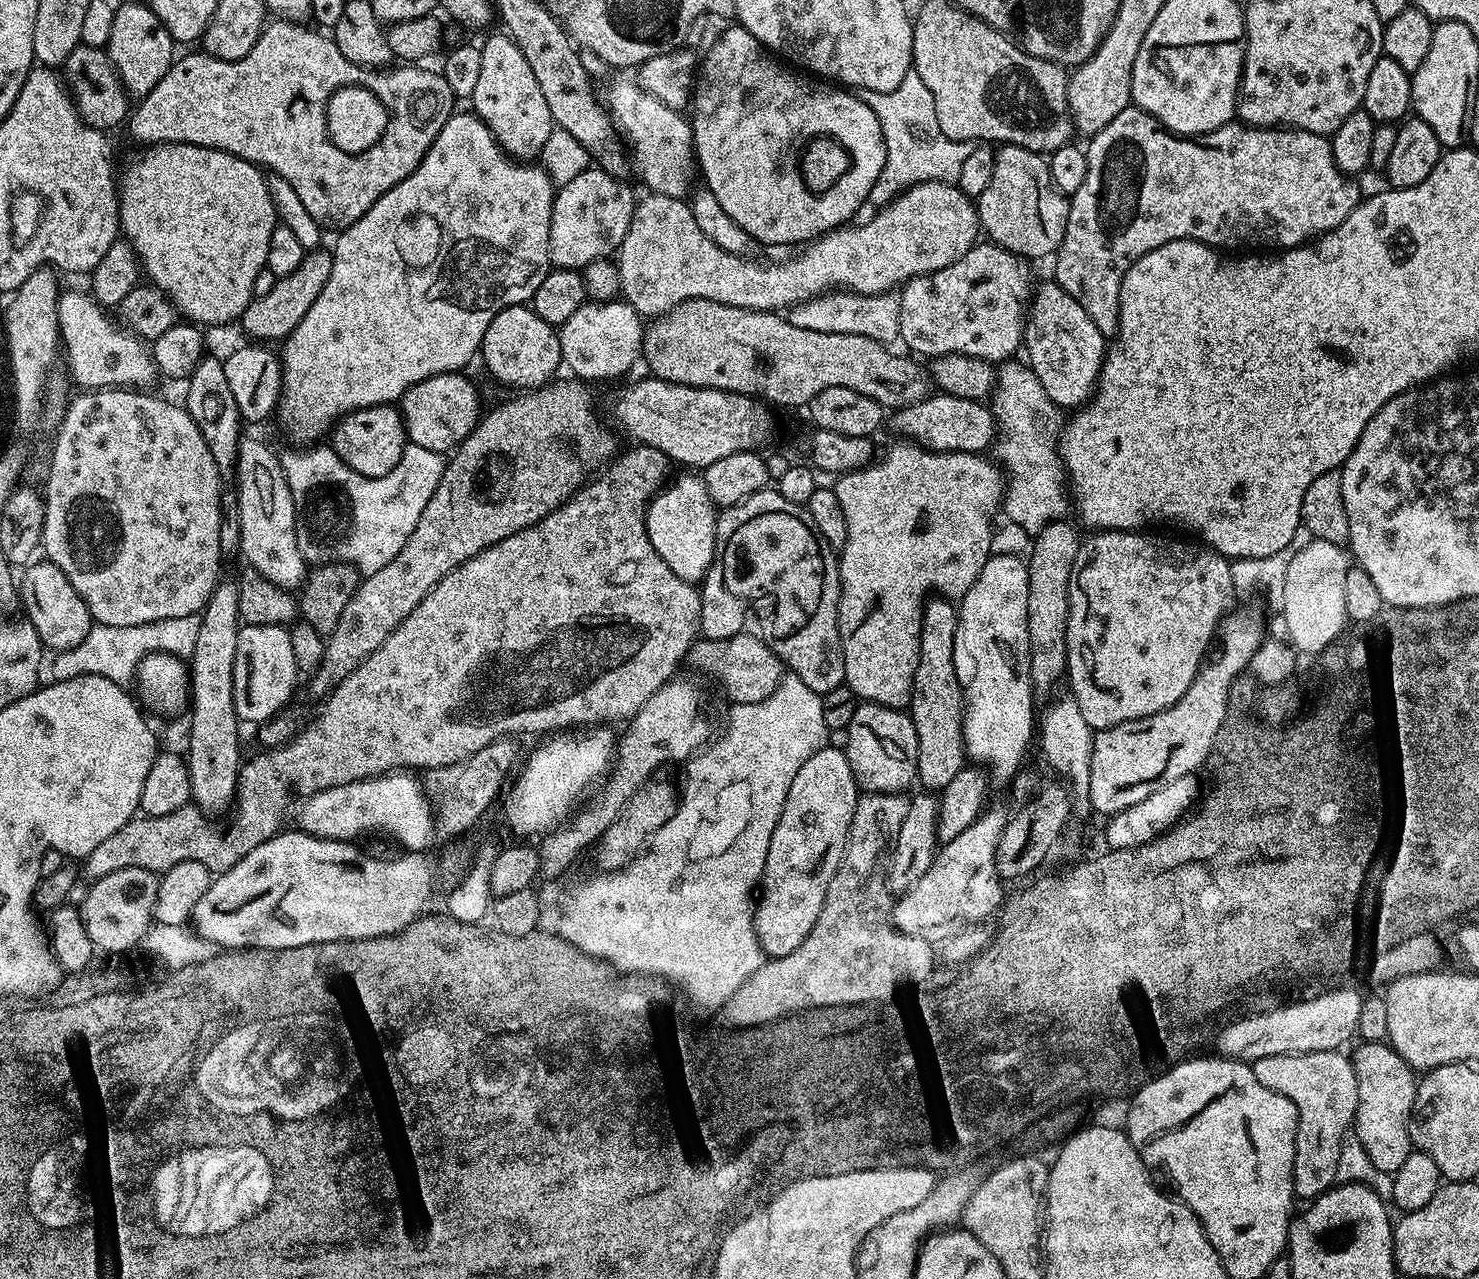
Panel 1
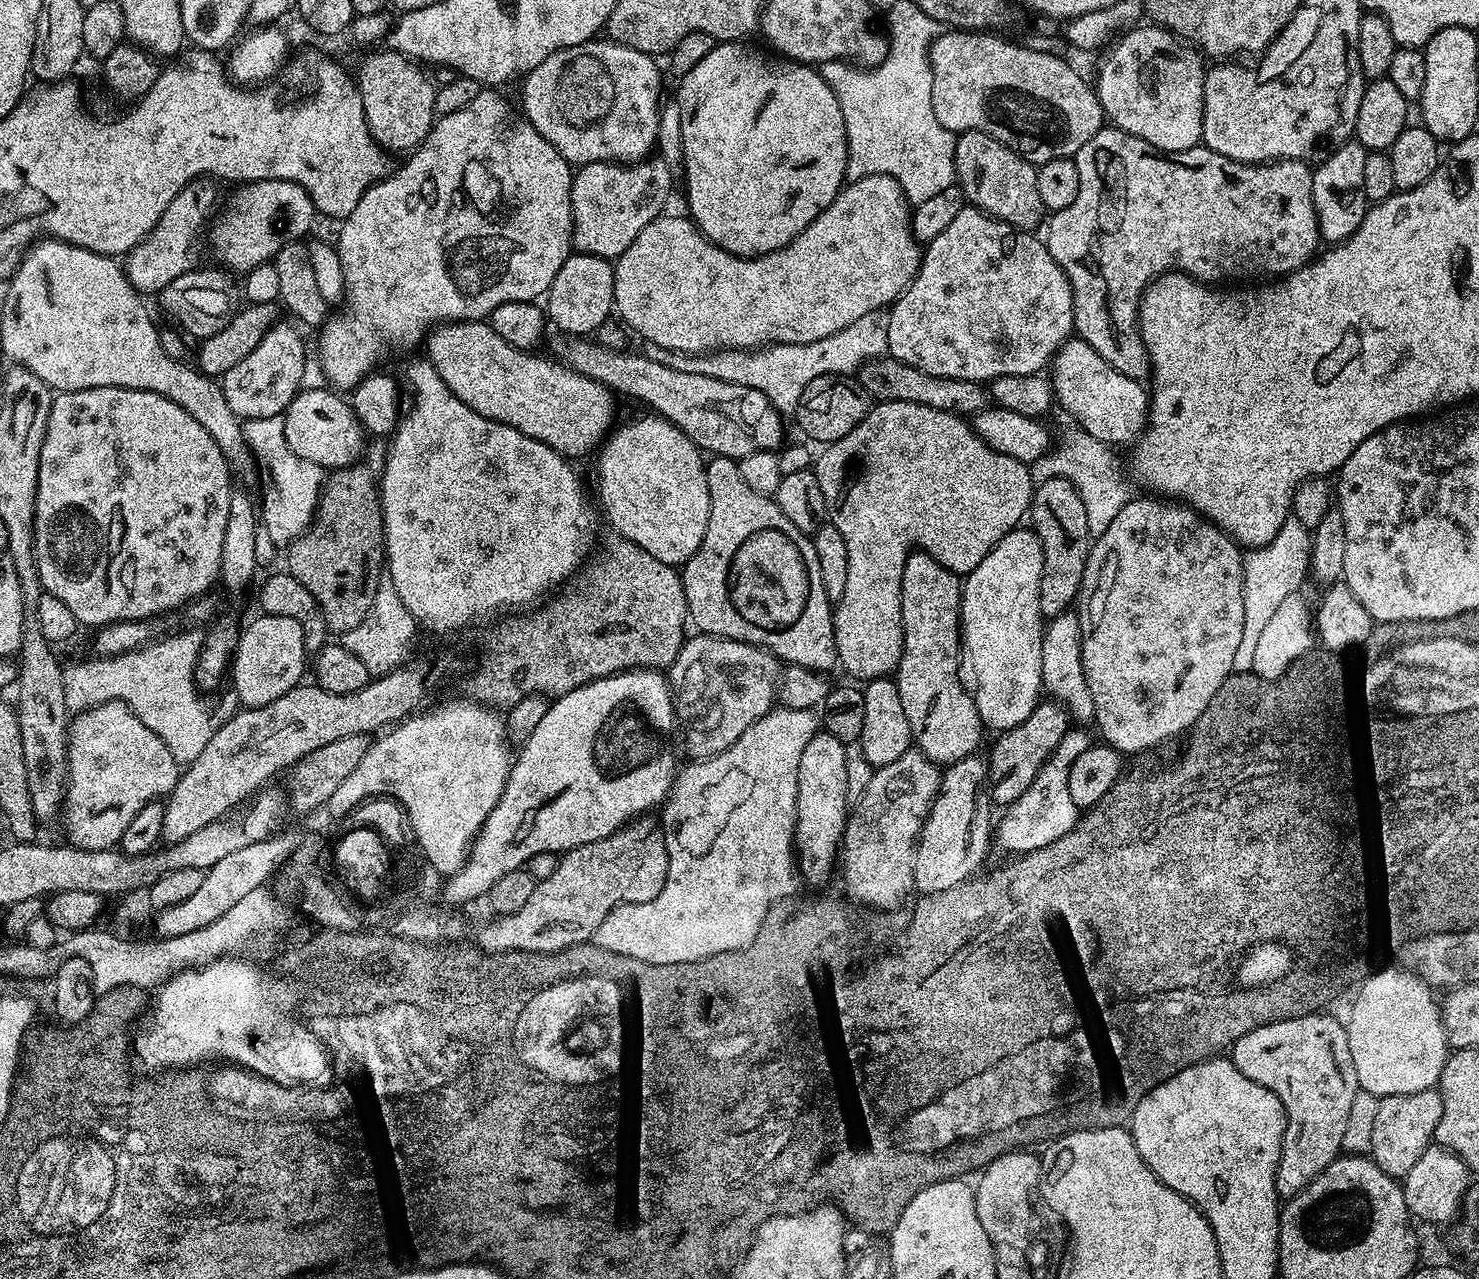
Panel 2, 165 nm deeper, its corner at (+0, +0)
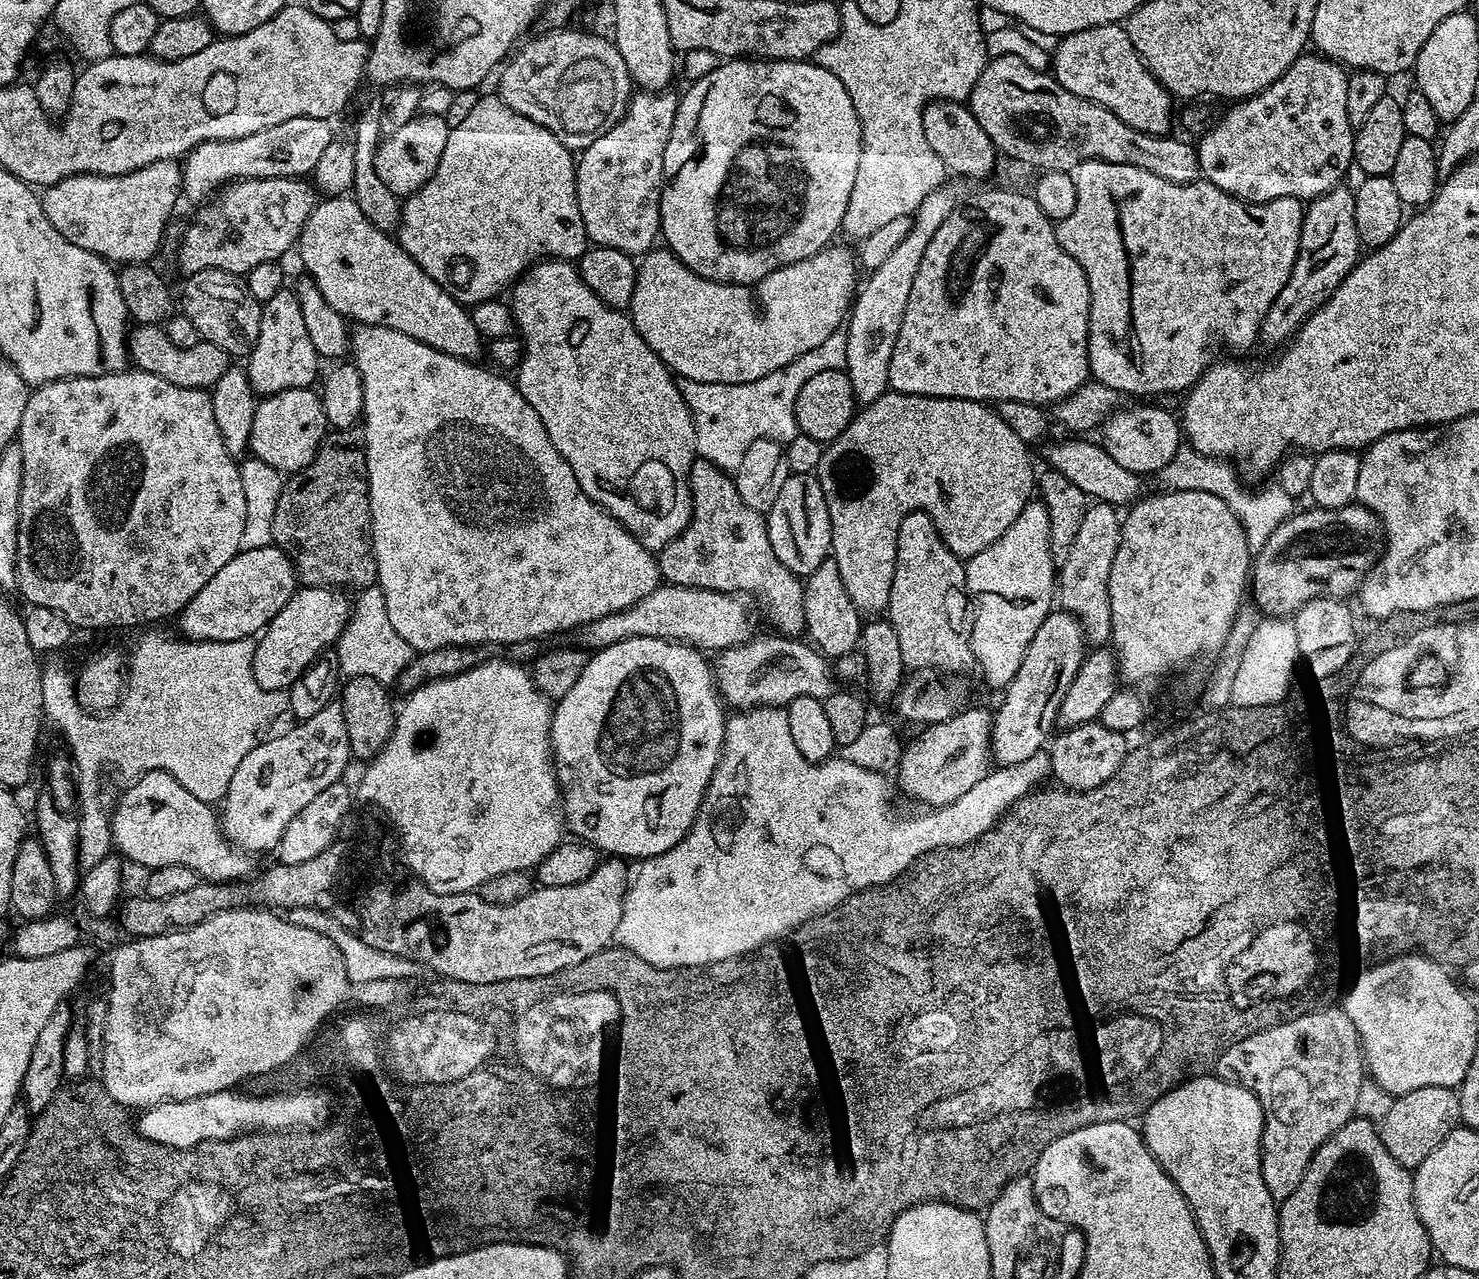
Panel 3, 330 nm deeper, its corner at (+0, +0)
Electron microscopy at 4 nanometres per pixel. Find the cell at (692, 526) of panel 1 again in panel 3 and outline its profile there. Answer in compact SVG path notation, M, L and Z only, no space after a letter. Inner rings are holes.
M549 258L533 264L512 285L511 296L510 307L514 328L519 339L524 341L524 357L520 359L514 372L516 389L526 402L530 402L530 406L534 406L538 418L542 418L542 426L546 426L546 434L550 434L550 442L554 442L554 450L558 450L560 456L566 458L570 470L574 470L574 478L578 478L578 486L582 486L584 493L592 499L592 503L599 504L621 526L630 530L630 534L634 534L634 538L638 538L638 542L642 542L642 546L646 546L649 552L659 553L660 549L666 547L692 518L692 491L688 489L688 475L693 460L697 459L694 422L684 401L684 395L680 393L680 385L674 379L672 369L666 367L662 358L658 358L658 354L650 350L650 346L646 346L642 334L638 334L634 326L631 315L603 304L598 294L594 294L594 290L590 290L590 286L586 286L586 282L580 280L580 270L575 263Z

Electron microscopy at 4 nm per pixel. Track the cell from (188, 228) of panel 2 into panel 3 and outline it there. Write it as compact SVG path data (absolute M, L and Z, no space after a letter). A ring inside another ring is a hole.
M279 176L225 184L211 199L199 205L196 224L185 230L176 260L184 274L213 268L247 277L254 266L279 261L284 258L280 256L297 247L304 223L317 203L317 189L304 178Z

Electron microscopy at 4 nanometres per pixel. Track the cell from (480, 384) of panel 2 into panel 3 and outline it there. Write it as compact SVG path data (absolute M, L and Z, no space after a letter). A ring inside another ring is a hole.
M347 195L324 198L317 203L300 232L299 252L304 263L303 271L311 276L318 290L322 290L322 298L326 298L326 302L349 321L356 320L357 325L381 324L390 330L410 334L410 338L426 342L426 346L434 350L442 350L442 354L473 362L481 359L482 338L474 326L471 311L446 294L446 290L442 290L442 286L438 286L438 282L434 282L434 278L430 278L430 274L426 274L418 261L401 246L399 239L378 230L378 226L358 210L355 200Z

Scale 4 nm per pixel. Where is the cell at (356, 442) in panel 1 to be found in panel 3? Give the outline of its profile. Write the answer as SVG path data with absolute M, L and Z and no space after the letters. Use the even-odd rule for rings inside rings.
M311 387L291 388L275 392L272 396L265 396L256 405L254 414L254 430L252 431L252 443L250 452L253 457L270 466L274 466L281 474L295 474L301 472L305 466L316 457L324 437L329 431L330 425L319 395Z

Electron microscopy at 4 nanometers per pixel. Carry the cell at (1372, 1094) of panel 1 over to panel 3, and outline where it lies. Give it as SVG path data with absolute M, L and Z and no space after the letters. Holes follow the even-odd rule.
M1422 1086L1422 1090L1410 1090L1395 1097L1390 1106L1390 1114L1379 1121L1378 1131L1386 1150L1403 1168L1414 1170L1428 1155L1434 1146L1446 1138L1461 1123L1460 1098L1457 1089L1442 1086Z

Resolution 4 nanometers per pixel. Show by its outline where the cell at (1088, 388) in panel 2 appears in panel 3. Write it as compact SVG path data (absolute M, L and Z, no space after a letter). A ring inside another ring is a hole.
M1140 402L1137 408L1121 406L1104 421L1102 447L1108 451L1110 458L1126 470L1137 474L1154 474L1166 466L1174 458L1174 454L1182 446L1182 424L1156 402Z

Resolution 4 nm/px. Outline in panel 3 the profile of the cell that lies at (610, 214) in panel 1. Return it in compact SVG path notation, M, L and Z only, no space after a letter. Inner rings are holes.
M672 90L633 91L624 117L579 153L576 160L578 210L582 210L582 222L593 245L622 250L633 258L655 245L652 243L660 236L666 142L670 142L670 130L679 105L677 93Z

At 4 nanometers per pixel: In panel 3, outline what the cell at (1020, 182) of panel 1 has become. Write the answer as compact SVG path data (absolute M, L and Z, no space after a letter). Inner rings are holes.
M930 100L922 114L922 126L930 148L945 169L951 175L952 172L956 175L953 177L969 176L972 180L980 180L995 170L998 150L993 146L990 134L978 126L978 118L974 118L967 103L959 100Z

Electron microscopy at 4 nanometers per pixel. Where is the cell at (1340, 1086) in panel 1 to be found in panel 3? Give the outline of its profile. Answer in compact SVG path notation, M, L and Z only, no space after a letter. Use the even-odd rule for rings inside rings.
M1329 1006L1234 1042L1218 1058L1214 1072L1221 1080L1240 1084L1258 1098L1264 1111L1264 1133L1260 1143L1262 1178L1273 1200L1283 1202L1298 1190L1298 1182L1302 1182L1302 1174L1306 1174L1312 1155L1320 1149L1322 1142L1356 1116L1366 1065L1354 1022L1350 1022L1343 1007Z

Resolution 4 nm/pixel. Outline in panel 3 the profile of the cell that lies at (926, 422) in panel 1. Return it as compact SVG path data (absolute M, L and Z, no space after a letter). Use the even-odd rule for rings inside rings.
M1068 438L1072 440L1056 440L1044 452L1044 460L1049 469L1063 474L1078 486L1078 490L1085 492L1093 501L1113 506L1131 505L1141 499L1141 477L1137 473L1126 470L1099 443L1091 444L1088 438Z

